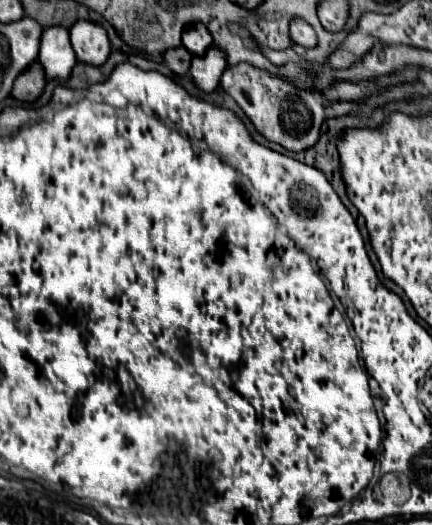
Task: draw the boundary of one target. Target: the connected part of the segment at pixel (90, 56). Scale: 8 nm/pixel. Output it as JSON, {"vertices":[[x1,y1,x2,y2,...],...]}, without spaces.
{"vertices":[[78,20,70,28,70,42,78,60,90,60,90,64,102,64,110,54,110,40,102,24,92,20]]}

